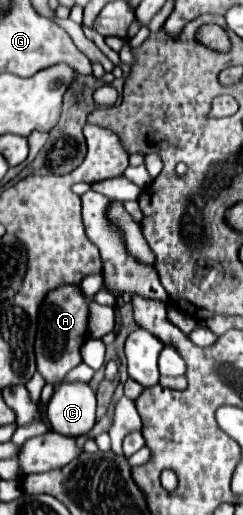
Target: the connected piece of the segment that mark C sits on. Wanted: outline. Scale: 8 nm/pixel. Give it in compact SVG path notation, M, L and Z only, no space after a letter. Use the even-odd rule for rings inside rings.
M61 384L47 404L51 430L63 436L83 436L95 426L95 392L89 384Z

